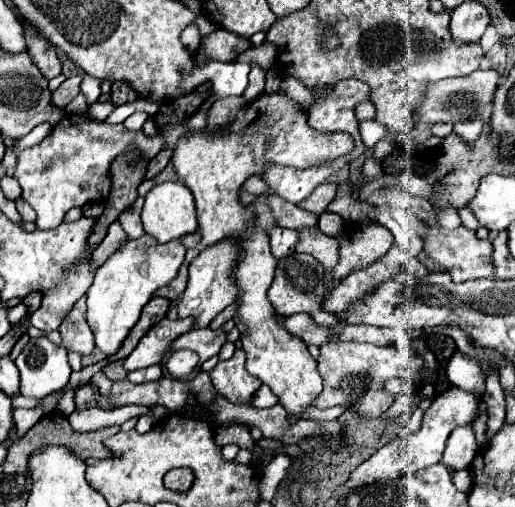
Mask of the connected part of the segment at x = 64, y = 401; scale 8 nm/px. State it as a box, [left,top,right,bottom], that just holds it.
[57,385,83,417]

